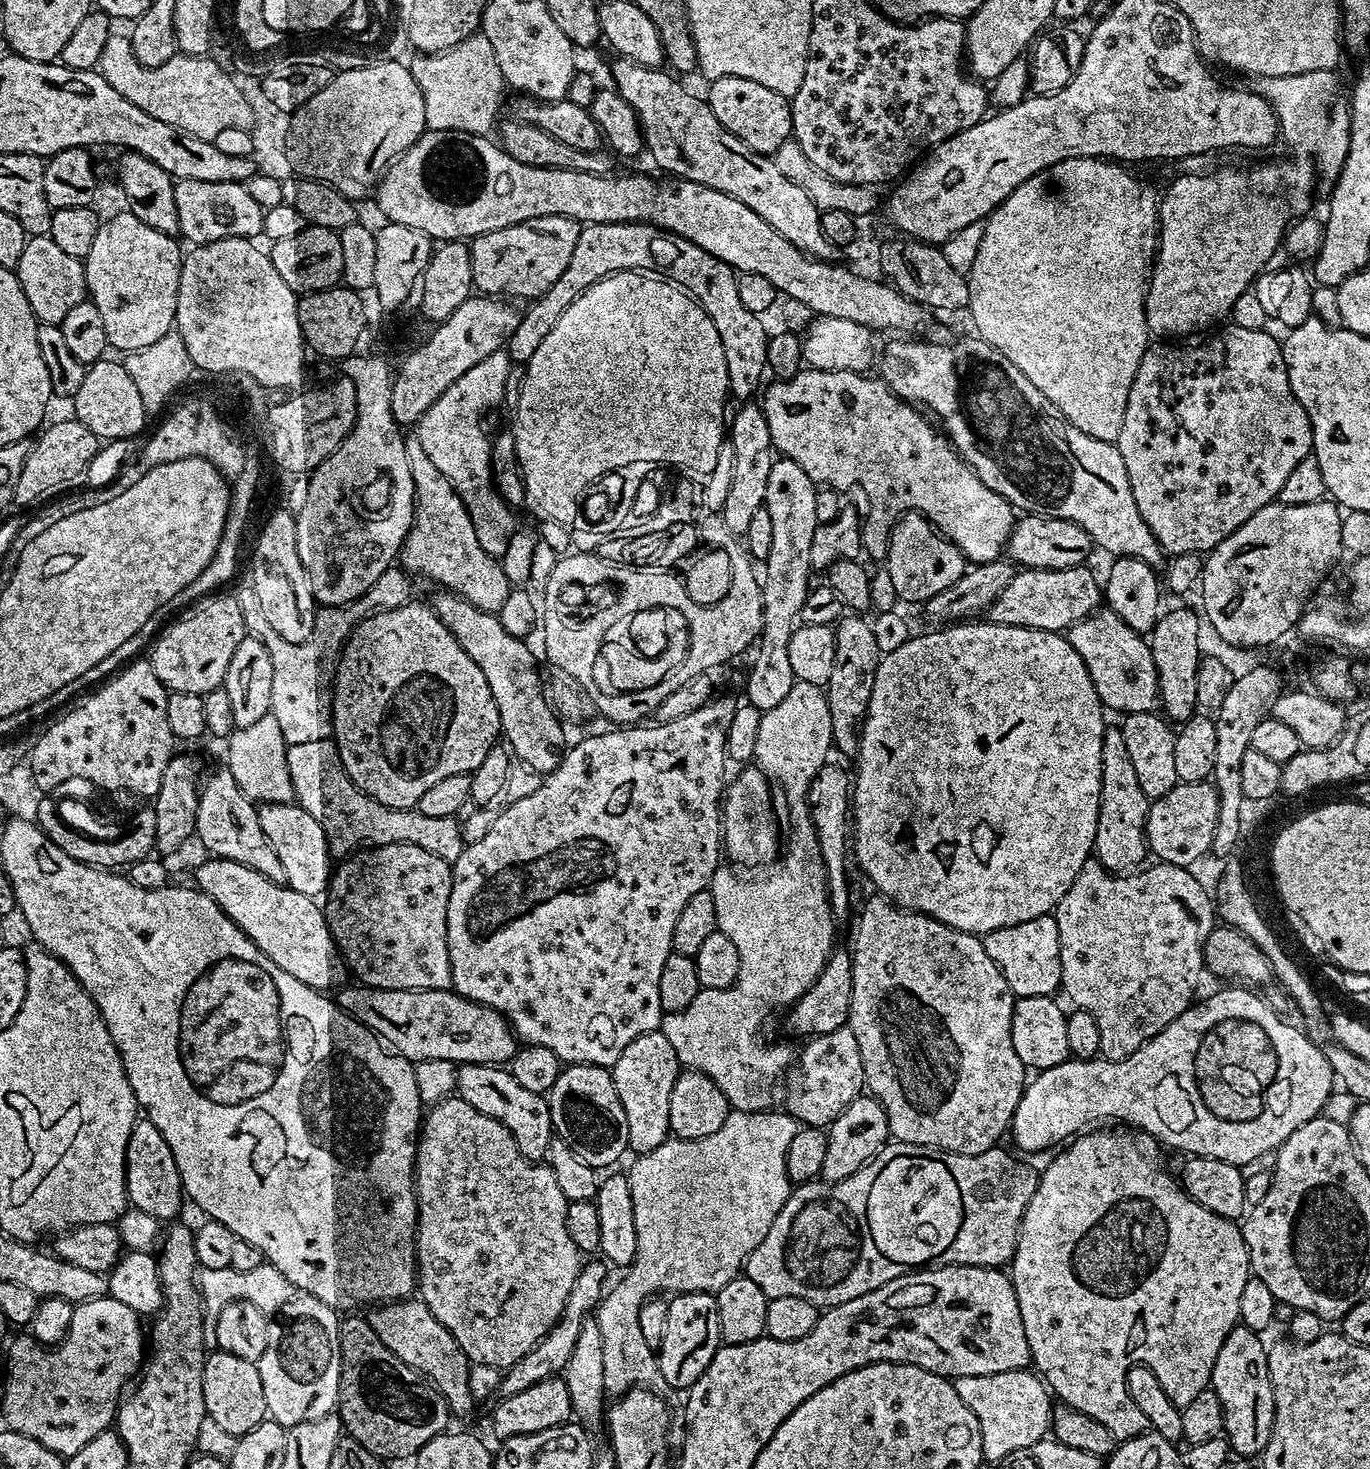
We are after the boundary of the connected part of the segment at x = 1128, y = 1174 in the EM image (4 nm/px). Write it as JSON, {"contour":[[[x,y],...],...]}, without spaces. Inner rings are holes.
{"contour":[[[1088,1130],[1075,1137],[1067,1147],[1060,1150],[1065,1152],[1057,1151],[1057,1156],[1042,1168],[1034,1198],[1030,1198],[1026,1214],[1020,1223],[1016,1252],[1010,1261],[1010,1275],[1018,1298],[1018,1310],[1022,1310],[1022,1326],[1026,1326],[1026,1342],[1030,1342],[1032,1364],[1048,1385],[1051,1395],[1069,1408],[1082,1414],[1090,1414],[1094,1422],[1102,1422],[1102,1426],[1106,1426],[1110,1434],[1116,1436],[1117,1441],[1122,1441],[1140,1436],[1149,1427],[1147,1414],[1136,1405],[1135,1398],[1128,1393],[1128,1371],[1131,1370],[1132,1364],[1145,1364],[1156,1375],[1161,1390],[1168,1395],[1170,1403],[1176,1404],[1177,1409],[1190,1406],[1191,1400],[1211,1385],[1214,1358],[1218,1358],[1218,1350],[1222,1350],[1226,1334],[1230,1334],[1230,1330],[1236,1327],[1239,1321],[1238,1302],[1242,1299],[1242,1286],[1246,1286],[1250,1269],[1243,1231],[1233,1221],[1206,1210],[1206,1206],[1188,1195],[1181,1181],[1173,1173],[1172,1177],[1152,1157],[1157,1148],[1155,1143],[1128,1130],[1096,1131],[1100,1130]]]}

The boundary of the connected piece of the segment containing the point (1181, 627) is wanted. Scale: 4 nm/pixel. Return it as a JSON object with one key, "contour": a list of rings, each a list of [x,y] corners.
{"contour":[[[1176,608],[1173,612],[1165,611],[1150,633],[1152,657],[1158,670],[1159,703],[1162,708],[1164,704],[1163,715],[1172,722],[1189,720],[1198,708],[1194,681],[1198,678],[1198,662],[1202,649],[1200,649],[1201,617],[1197,616],[1188,608]]]}

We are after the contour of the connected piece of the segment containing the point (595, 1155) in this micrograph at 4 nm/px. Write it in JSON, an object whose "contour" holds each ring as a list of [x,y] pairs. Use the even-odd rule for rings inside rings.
{"contour":[[[570,1064],[561,1067],[558,1082],[546,1093],[550,1106],[550,1118],[555,1135],[562,1139],[588,1165],[604,1170],[623,1152],[629,1151],[626,1110],[622,1110],[622,1098],[614,1086],[609,1069],[597,1064]]]}

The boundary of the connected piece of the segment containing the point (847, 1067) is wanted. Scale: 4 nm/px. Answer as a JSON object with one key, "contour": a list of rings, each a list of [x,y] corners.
{"contour":[[[848,1027],[813,1036],[800,1052],[800,1057],[791,1061],[784,1076],[783,1111],[809,1128],[827,1129],[865,1091],[862,1054],[858,1050],[858,1038]]]}

